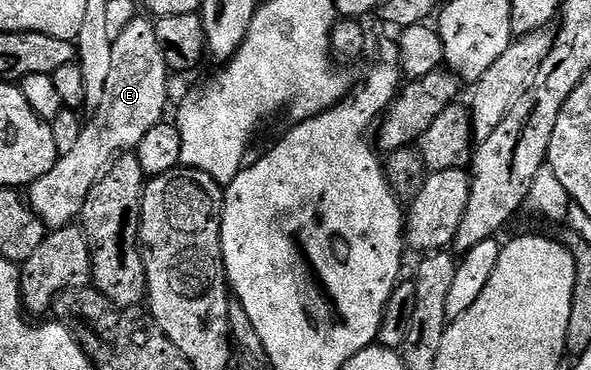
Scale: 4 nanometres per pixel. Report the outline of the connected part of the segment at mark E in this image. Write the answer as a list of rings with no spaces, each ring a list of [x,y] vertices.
[[[137,17],[126,25],[121,35],[112,40],[114,62],[110,65],[110,77],[106,81],[106,93],[102,97],[102,105],[95,108],[96,115],[85,122],[82,137],[78,137],[78,145],[74,145],[71,153],[59,156],[50,169],[38,181],[29,183],[26,188],[26,198],[32,207],[32,212],[44,222],[45,228],[55,229],[75,224],[81,218],[90,191],[99,182],[101,176],[111,167],[113,160],[123,152],[135,152],[136,147],[165,118],[164,110],[168,107],[168,75],[170,68],[162,53],[162,45],[158,45],[156,24],[151,18]]]

